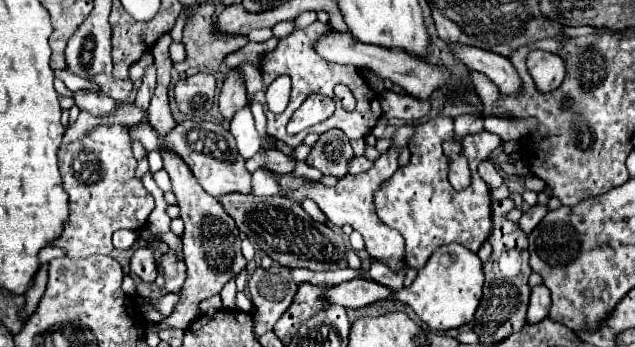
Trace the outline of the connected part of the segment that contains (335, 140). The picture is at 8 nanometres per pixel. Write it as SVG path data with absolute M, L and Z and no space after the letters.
M329 130L321 134L317 144L313 146L311 156L305 160L309 166L317 168L323 176L347 176L349 160L353 160L353 148L349 138L341 130Z

